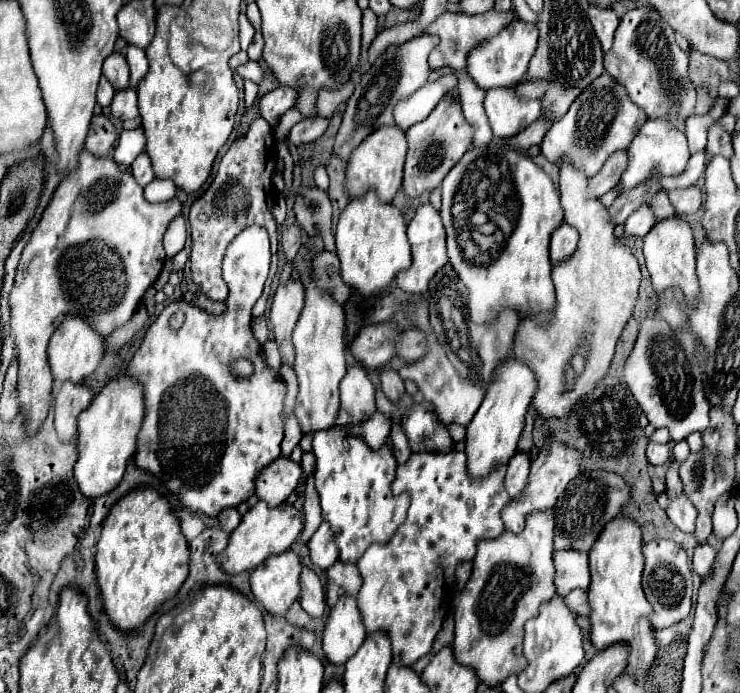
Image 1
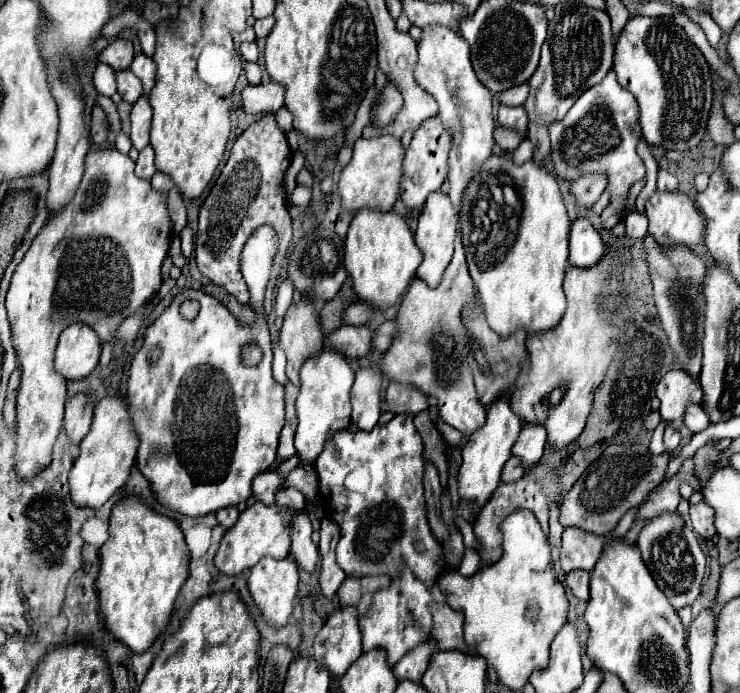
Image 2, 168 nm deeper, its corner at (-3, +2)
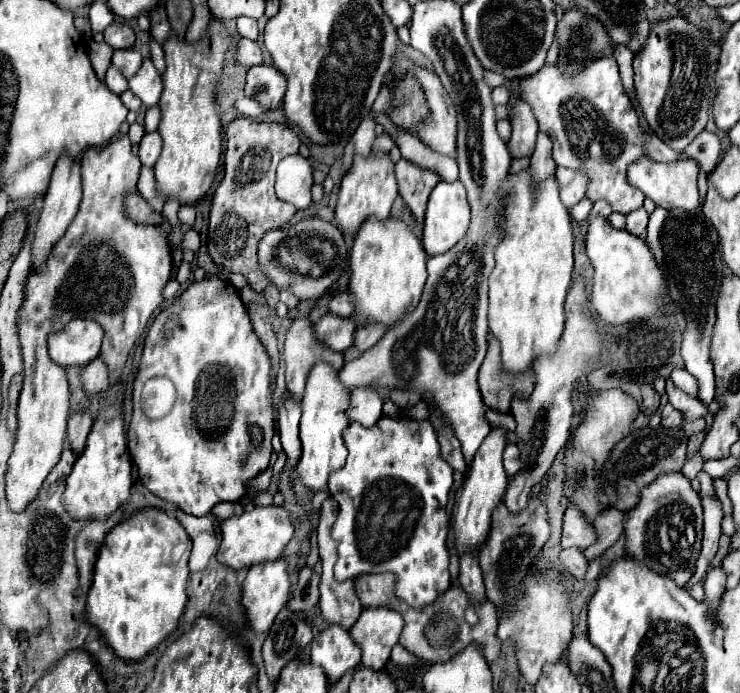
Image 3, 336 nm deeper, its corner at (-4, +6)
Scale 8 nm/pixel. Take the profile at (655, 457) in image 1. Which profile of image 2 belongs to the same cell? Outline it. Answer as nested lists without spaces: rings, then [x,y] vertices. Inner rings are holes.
[[[667,425],[667,429],[665,429],[665,449],[667,449],[669,453],[673,453],[673,451],[677,449],[679,441],[681,441],[681,433],[679,433],[677,429],[673,429],[673,427]]]

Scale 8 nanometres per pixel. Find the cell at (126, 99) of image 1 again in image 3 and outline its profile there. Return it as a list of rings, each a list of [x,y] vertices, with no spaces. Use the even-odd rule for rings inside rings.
[[[124,49],[124,51],[114,51],[112,55],[112,65],[126,77],[132,79],[132,75],[136,75],[136,71],[140,69],[142,63],[142,55],[138,51],[132,49]]]

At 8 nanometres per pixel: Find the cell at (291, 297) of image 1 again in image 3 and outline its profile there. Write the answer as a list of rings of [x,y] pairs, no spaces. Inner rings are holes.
[[[296,317],[290,329],[286,331],[284,361],[286,361],[286,387],[296,397],[302,397],[306,375],[314,363],[324,361],[334,369],[342,369],[344,365],[342,353],[334,353],[332,349],[324,347],[312,329],[312,323],[306,317]]]

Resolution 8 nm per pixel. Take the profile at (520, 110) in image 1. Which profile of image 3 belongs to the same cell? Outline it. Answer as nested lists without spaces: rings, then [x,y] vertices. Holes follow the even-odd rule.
[[[522,99],[512,101],[510,123],[512,123],[512,137],[510,137],[508,145],[512,149],[512,155],[514,157],[532,155],[534,143],[536,143],[536,133],[538,133],[538,123],[536,123],[534,113],[528,107],[528,103],[524,103]]]

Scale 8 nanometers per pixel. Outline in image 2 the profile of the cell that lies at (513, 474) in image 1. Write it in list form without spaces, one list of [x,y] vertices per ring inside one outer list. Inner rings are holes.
[[[513,455],[513,457],[505,463],[505,467],[503,467],[501,481],[503,481],[503,483],[513,483],[513,481],[521,479],[523,475],[525,475],[525,469],[523,469],[523,465],[521,465],[521,459]]]

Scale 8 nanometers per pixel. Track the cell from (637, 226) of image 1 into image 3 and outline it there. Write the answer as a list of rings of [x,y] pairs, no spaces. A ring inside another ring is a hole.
[[[644,207],[632,211],[626,215],[626,231],[632,235],[646,235],[646,225],[648,225],[648,213]]]

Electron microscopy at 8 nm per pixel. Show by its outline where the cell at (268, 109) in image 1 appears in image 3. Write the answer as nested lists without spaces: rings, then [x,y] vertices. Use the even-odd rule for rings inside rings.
[[[258,65],[248,69],[244,91],[266,109],[276,109],[286,93],[286,77],[276,67]]]

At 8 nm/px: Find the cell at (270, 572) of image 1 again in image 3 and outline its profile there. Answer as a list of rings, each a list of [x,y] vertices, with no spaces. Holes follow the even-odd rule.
[[[284,559],[278,561],[264,561],[260,565],[254,565],[244,583],[242,583],[242,605],[246,607],[246,615],[250,621],[250,627],[256,633],[266,633],[270,631],[276,615],[286,607],[290,599],[290,573],[288,573],[288,563]]]

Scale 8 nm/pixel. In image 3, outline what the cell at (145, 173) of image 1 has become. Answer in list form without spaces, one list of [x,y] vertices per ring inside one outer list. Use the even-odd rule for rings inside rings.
[[[154,131],[154,133],[146,133],[140,141],[140,149],[138,149],[138,157],[142,161],[144,167],[154,167],[156,165],[156,159],[160,157],[160,151],[162,151],[162,139],[160,135]]]

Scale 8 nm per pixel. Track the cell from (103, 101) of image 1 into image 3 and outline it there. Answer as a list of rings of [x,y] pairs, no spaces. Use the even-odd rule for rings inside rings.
[[[110,65],[108,71],[106,71],[106,85],[108,85],[110,91],[114,91],[114,93],[118,93],[118,95],[128,89],[126,77],[124,77],[120,71],[116,71],[112,65]]]

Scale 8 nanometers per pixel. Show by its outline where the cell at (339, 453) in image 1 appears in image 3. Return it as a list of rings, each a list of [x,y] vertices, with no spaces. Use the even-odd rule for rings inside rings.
[[[380,417],[374,427],[364,429],[360,423],[350,423],[344,431],[348,447],[346,465],[332,471],[328,477],[328,491],[338,501],[338,519],[332,525],[332,537],[338,543],[338,561],[334,575],[338,581],[356,579],[364,573],[394,573],[396,595],[414,609],[430,605],[440,593],[450,587],[446,535],[450,515],[446,511],[448,491],[454,483],[452,467],[442,461],[436,433],[428,421]]]

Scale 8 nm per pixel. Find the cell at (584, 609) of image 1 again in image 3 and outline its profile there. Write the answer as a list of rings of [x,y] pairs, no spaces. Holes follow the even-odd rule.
[[[574,547],[566,549],[566,551],[560,551],[560,563],[578,581],[582,581],[586,571],[588,571],[588,561],[586,561],[584,553],[580,549],[574,549]]]

